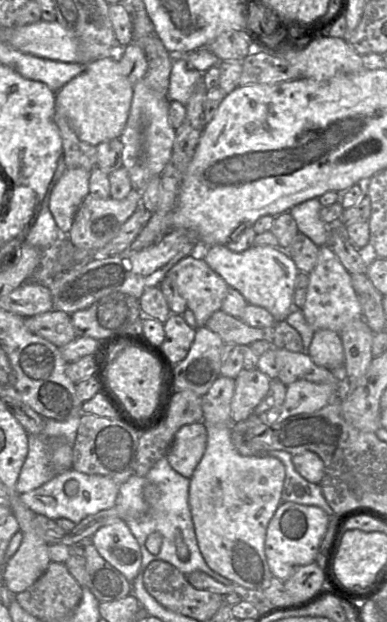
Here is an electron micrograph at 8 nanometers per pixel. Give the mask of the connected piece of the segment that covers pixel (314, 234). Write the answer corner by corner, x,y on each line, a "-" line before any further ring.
317,198
306,200
294,207
289,212
296,222
298,232
306,235
318,247
327,245
329,229
338,230
343,236
348,236
346,224
340,219
327,224
320,218
322,208

